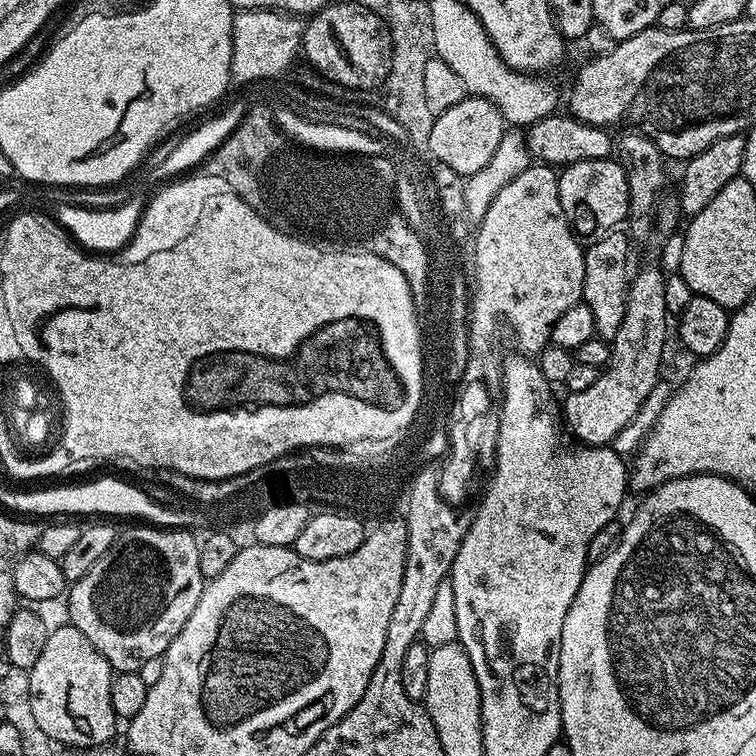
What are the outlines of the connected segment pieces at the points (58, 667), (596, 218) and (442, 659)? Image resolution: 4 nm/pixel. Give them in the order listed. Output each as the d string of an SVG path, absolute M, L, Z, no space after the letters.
M71 623L49 631L38 662L27 669L30 680L30 707L34 719L50 737L74 748L103 749L113 743L118 718L110 706L112 667L90 646L90 638Z
M619 159L583 160L567 165L559 173L558 198L577 237L595 238L615 232L628 220L628 182Z
M460 643L438 646L430 651L430 671L426 694L422 701L438 732L476 732L482 736L480 713L480 687L474 666Z

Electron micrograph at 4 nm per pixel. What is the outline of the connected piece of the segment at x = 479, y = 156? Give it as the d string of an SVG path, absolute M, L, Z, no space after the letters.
M470 94L458 102L458 106L450 106L450 110L435 117L426 148L432 151L436 164L445 164L467 178L482 170L482 166L492 163L505 131L506 121L502 113L486 98Z

